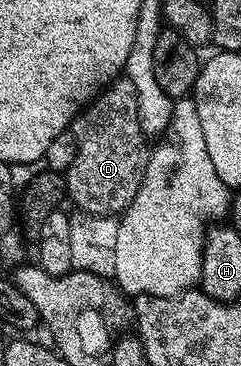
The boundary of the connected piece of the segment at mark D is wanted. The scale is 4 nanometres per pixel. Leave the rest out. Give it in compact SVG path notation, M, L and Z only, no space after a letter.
M117 78L81 111L72 121L70 131L74 134L78 154L66 173L66 196L77 204L81 213L90 216L111 216L123 213L134 194L140 188L144 171L148 165L150 144L139 125L138 98L135 88L127 78Z

